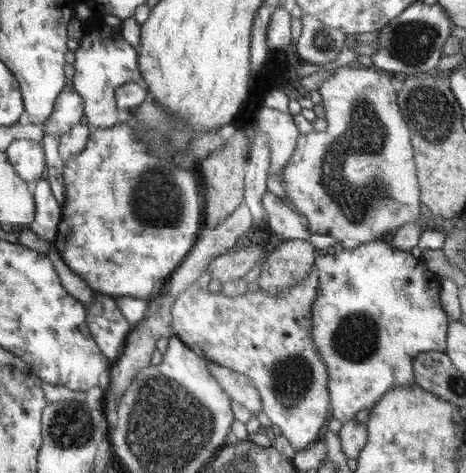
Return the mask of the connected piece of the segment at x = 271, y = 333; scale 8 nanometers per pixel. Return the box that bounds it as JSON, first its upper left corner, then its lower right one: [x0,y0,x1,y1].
[172,266,330,452]

